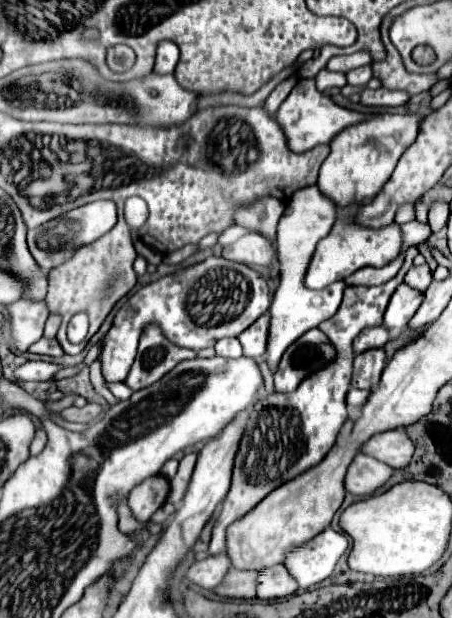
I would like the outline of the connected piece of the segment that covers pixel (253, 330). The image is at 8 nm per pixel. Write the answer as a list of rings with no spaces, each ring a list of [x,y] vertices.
[[[269,313],[261,315],[261,319],[257,319],[257,323],[249,327],[249,331],[243,331],[237,337],[243,345],[243,355],[245,357],[263,357],[265,347],[267,347],[267,333],[269,333]]]

